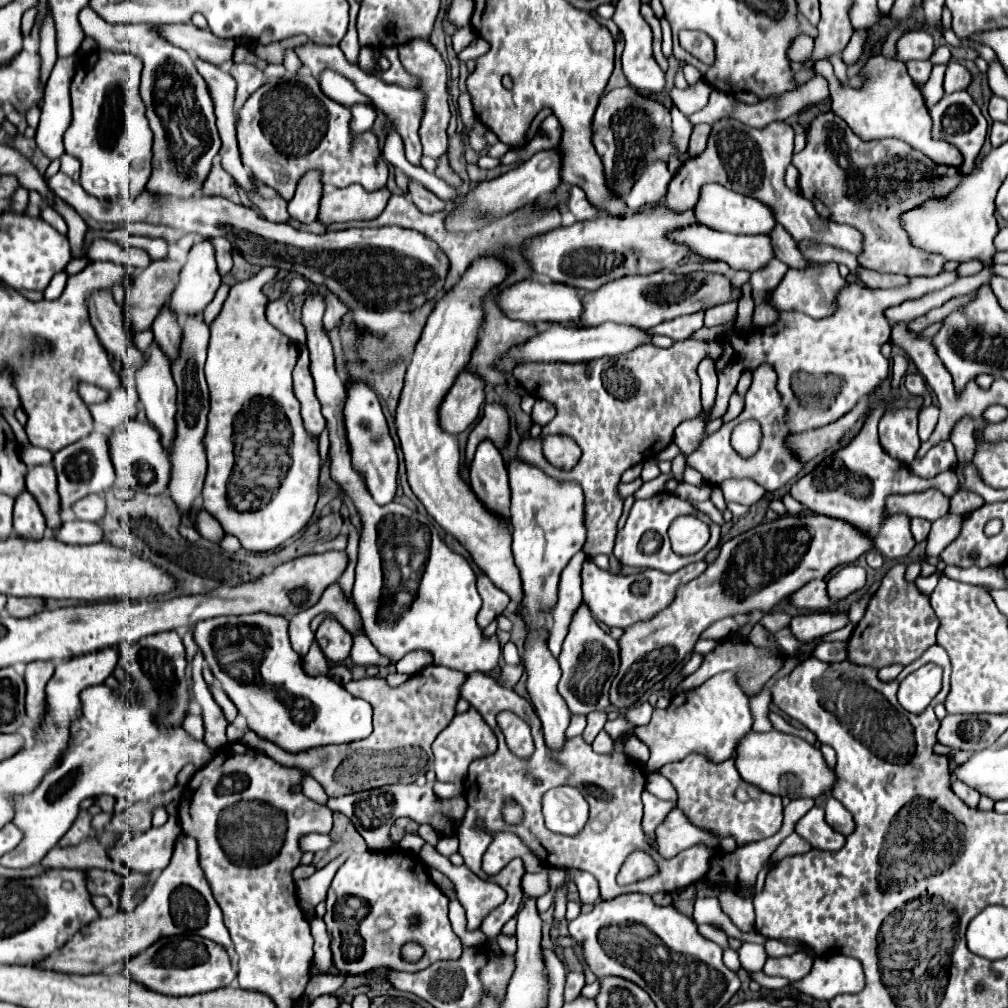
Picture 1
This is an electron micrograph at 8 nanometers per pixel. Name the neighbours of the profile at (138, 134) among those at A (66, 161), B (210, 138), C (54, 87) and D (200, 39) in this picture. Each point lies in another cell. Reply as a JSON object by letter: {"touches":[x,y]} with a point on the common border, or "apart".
{"A":{"touches":[78,160]},"B":{"touches":[143,103]},"C":{"touches":[70,107]},"D":"apart"}

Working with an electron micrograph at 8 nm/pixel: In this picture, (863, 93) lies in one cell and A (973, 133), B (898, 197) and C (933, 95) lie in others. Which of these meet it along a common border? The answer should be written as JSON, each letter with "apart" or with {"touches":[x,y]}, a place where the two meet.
{"A":{"touches":[943,139]},"B":{"touches":[891,138]},"C":{"touches":[923,97]}}

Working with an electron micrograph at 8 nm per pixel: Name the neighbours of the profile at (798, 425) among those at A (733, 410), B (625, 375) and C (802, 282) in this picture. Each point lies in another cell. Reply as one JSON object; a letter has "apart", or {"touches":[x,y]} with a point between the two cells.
{"A":{"touches":[728,405]},"B":{"touches":[720,351]},"C":{"touches":[817,317]}}

